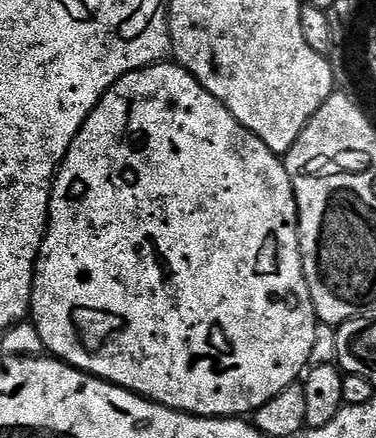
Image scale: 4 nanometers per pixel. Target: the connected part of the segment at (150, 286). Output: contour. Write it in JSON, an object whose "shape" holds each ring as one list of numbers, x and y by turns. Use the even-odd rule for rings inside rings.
{"shape":[[163,60,124,76,105,94,100,100,100,104,96,104,96,108,90,113,88,120,84,120,76,140,72,140,72,148,68,148,68,152,58,168,58,173,54,175,54,187,50,190,50,221,46,224,46,235,42,241,38,259,34,261,34,283,30,297,29,317,34,323,43,347,53,357,67,362,70,366,75,366,86,374,94,374,114,386,130,390,133,394,139,394,149,402,166,406,169,410,181,410,183,414,194,414,197,418,236,418,253,415,254,411,264,404,268,404,268,400,272,400,272,396,280,396,280,392,284,392,284,388,288,388,305,375,311,365,310,357,315,339,320,335,320,323,314,311,312,296,308,292,308,284,302,267,300,244,298,243,298,205,294,199,292,180,286,171,285,161,279,155,273,154,252,132,248,132,248,128,240,125,236,116,232,116,232,112,228,112,228,108,224,108,224,104,220,104,220,100,216,100,216,96,209,94,196,80,196,76,188,73,183,66,170,60]]}

